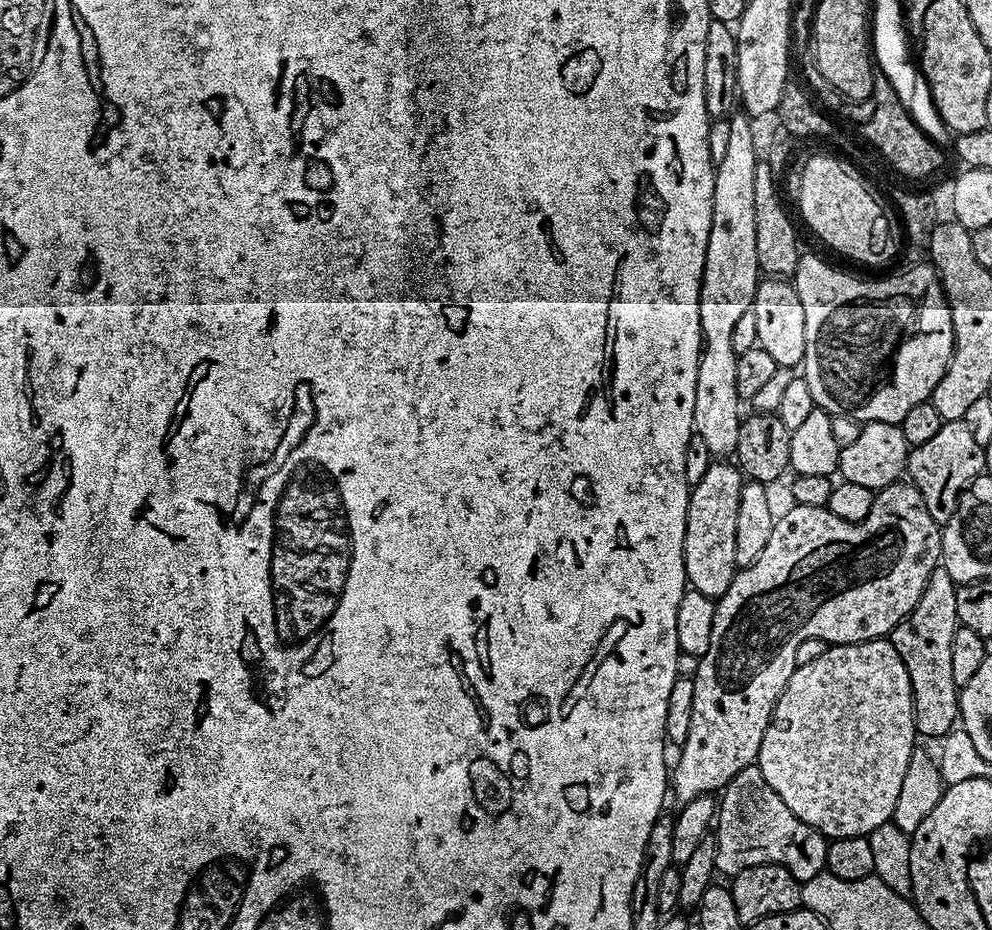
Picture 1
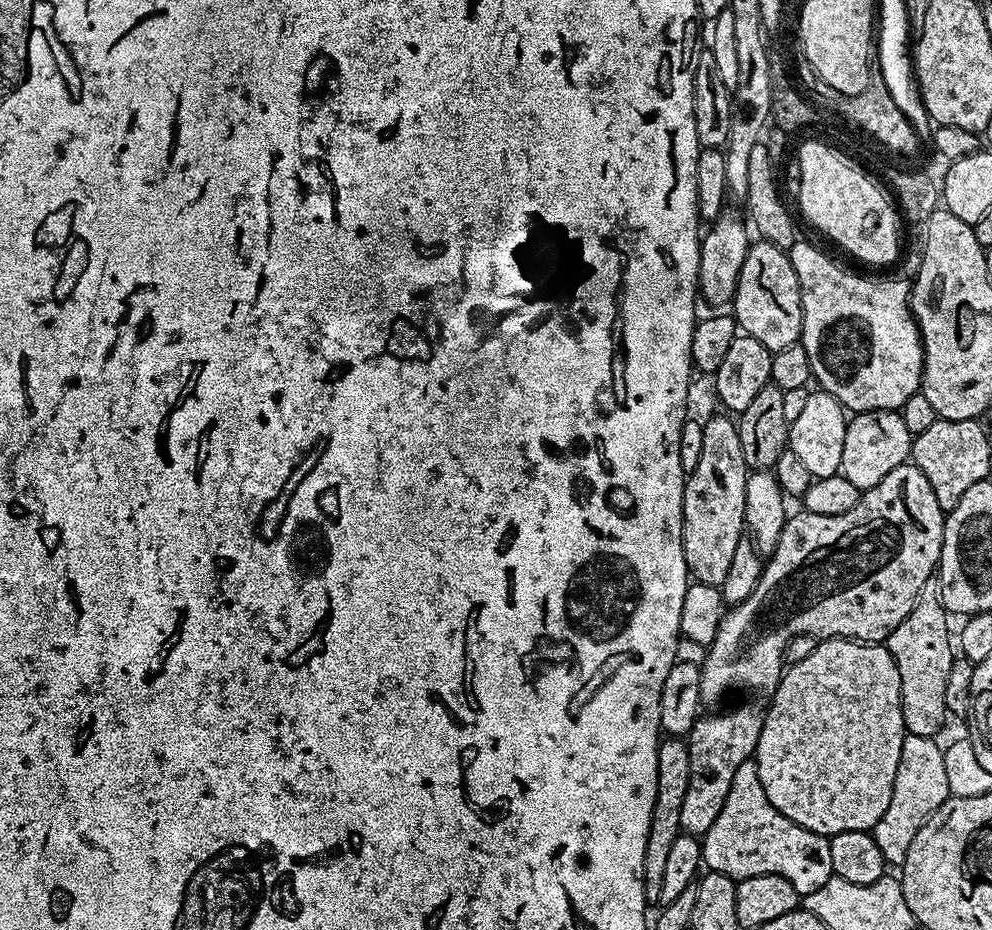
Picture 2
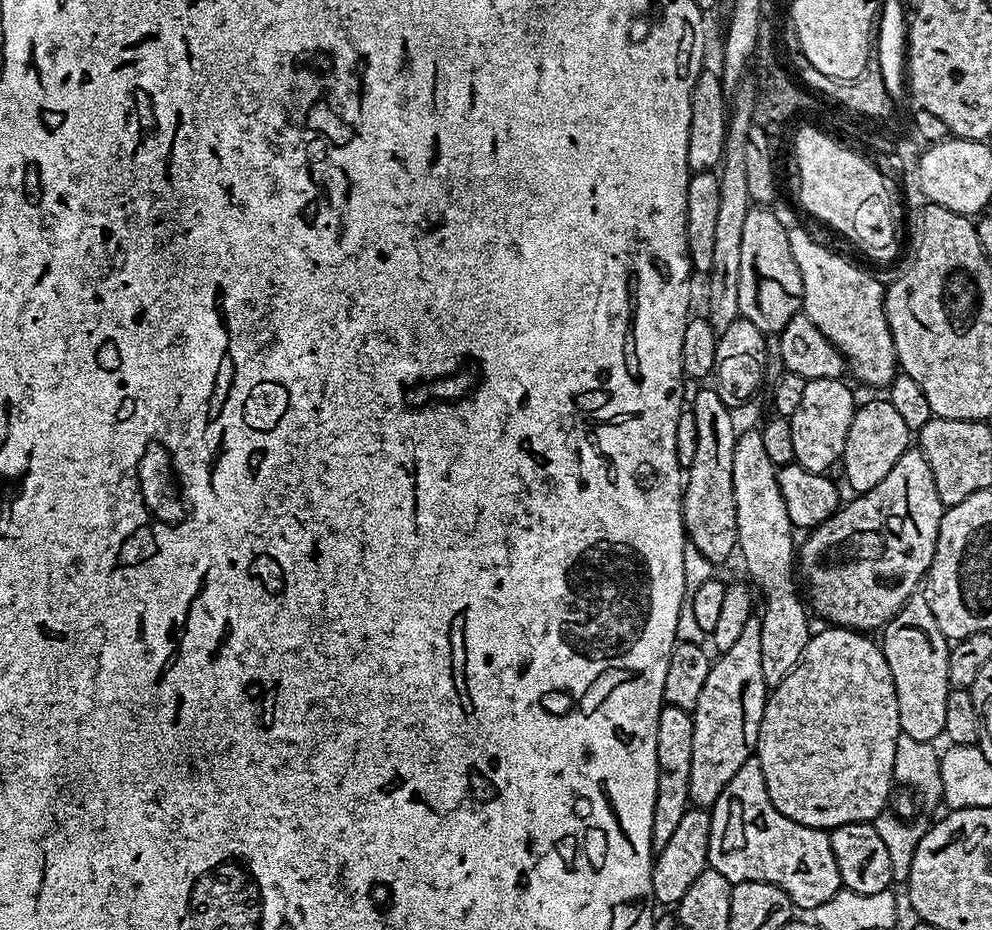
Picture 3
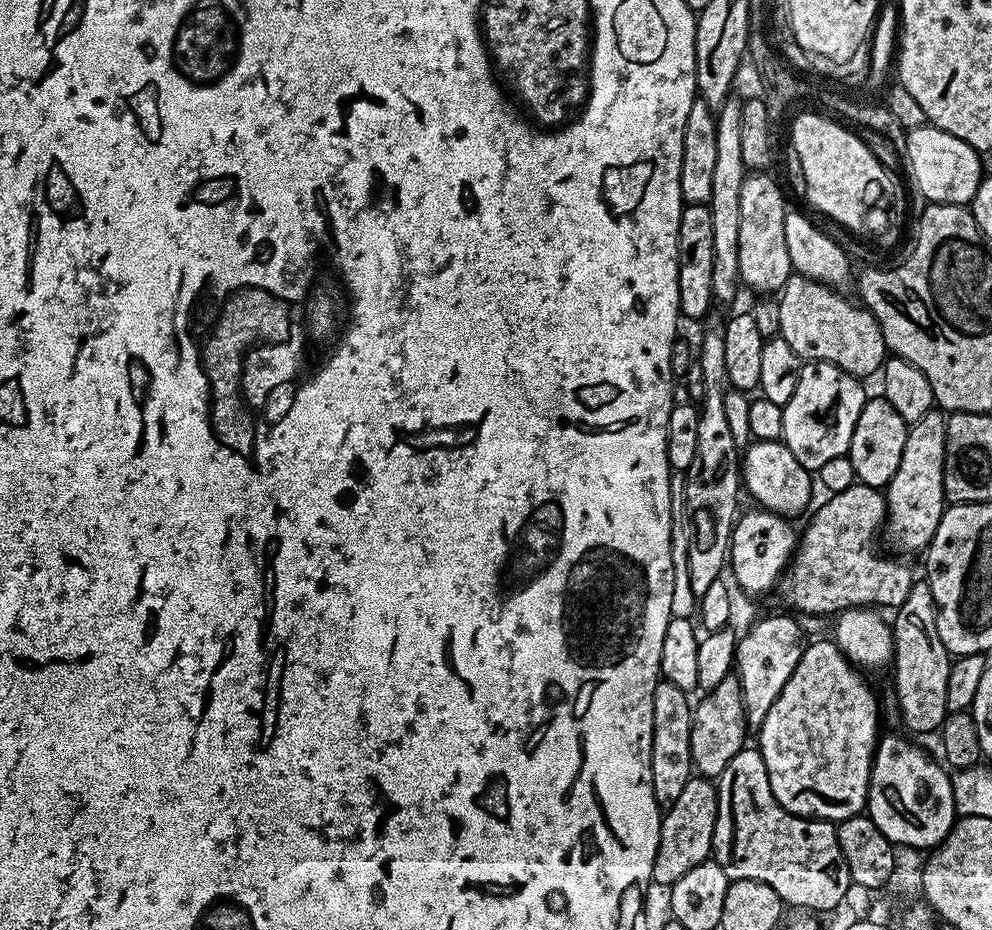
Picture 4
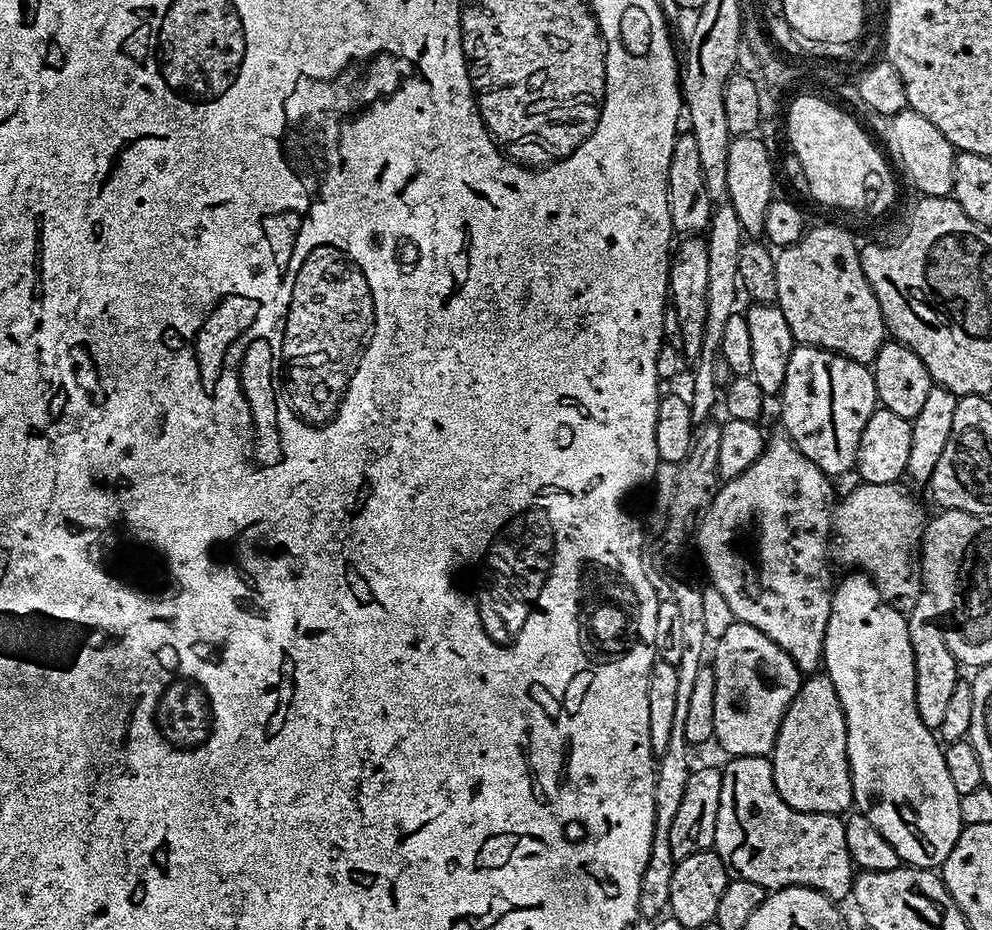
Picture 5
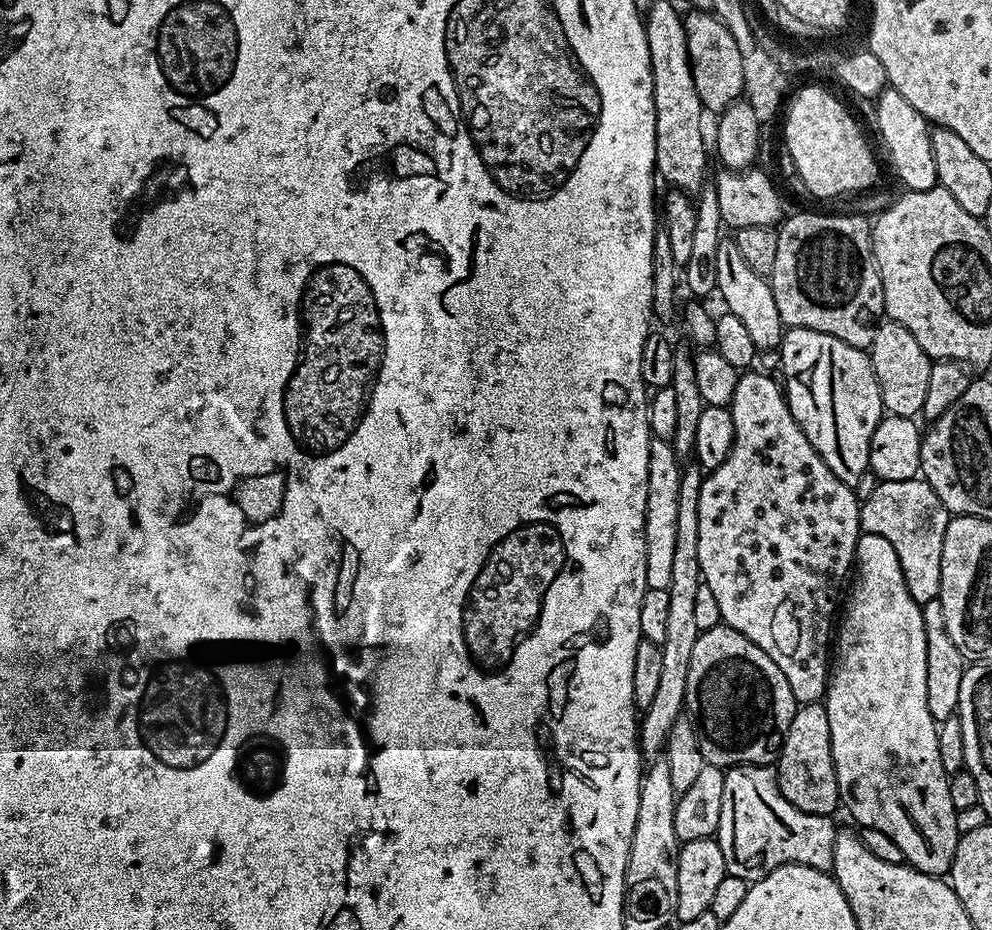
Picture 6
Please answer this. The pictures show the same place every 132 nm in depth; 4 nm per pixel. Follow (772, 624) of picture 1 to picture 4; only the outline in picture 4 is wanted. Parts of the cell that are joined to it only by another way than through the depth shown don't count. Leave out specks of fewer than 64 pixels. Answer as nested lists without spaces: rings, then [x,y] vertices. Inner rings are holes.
[[[943,411],[928,412],[908,429],[906,450],[902,450],[902,462],[886,489],[886,536],[893,540],[904,552],[927,549],[938,530],[938,522],[944,517],[944,451],[946,450],[946,416]]]

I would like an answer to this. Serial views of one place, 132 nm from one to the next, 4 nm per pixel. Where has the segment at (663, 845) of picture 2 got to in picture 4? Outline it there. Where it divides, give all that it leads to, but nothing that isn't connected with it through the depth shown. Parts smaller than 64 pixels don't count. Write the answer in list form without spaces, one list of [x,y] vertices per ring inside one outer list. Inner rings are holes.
[[[661,679],[654,690],[654,730],[650,750],[650,774],[654,786],[654,798],[661,809],[667,810],[682,795],[686,782],[694,775],[690,734],[692,733],[693,705],[688,704],[689,693],[678,690],[674,682]]]

